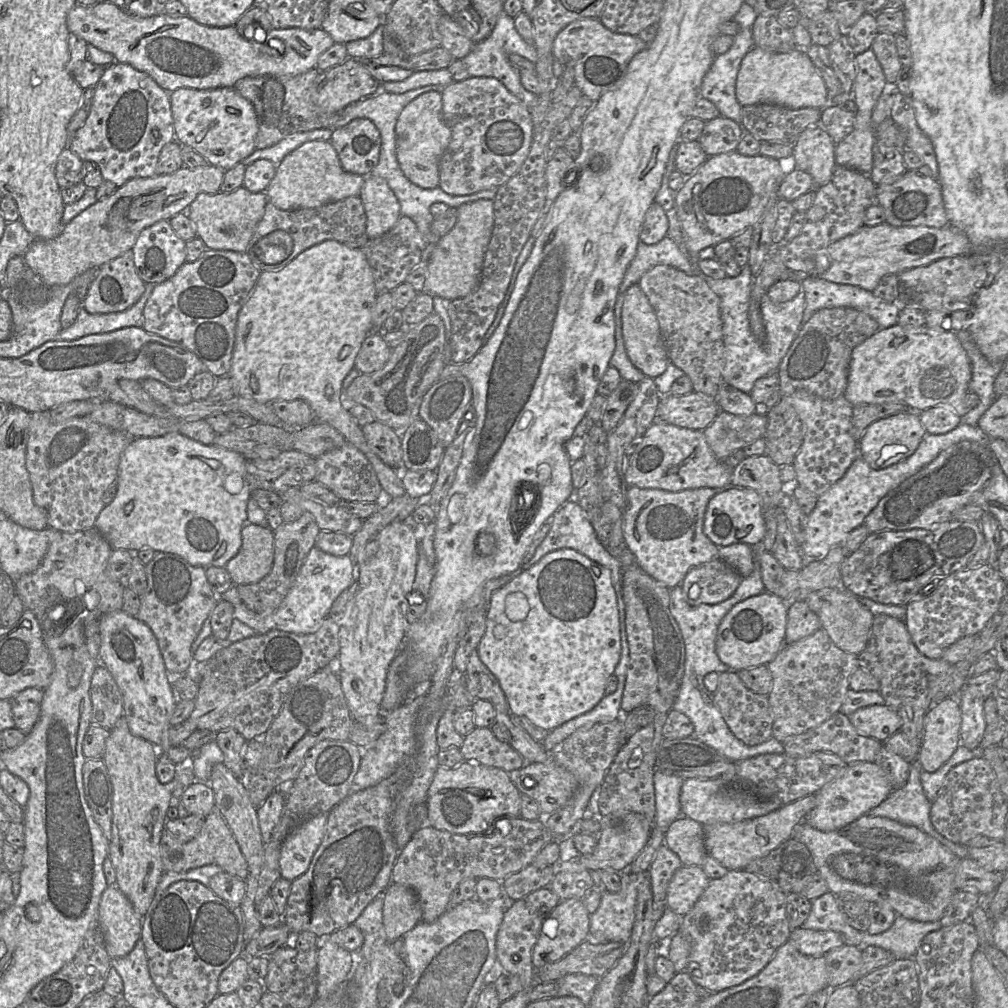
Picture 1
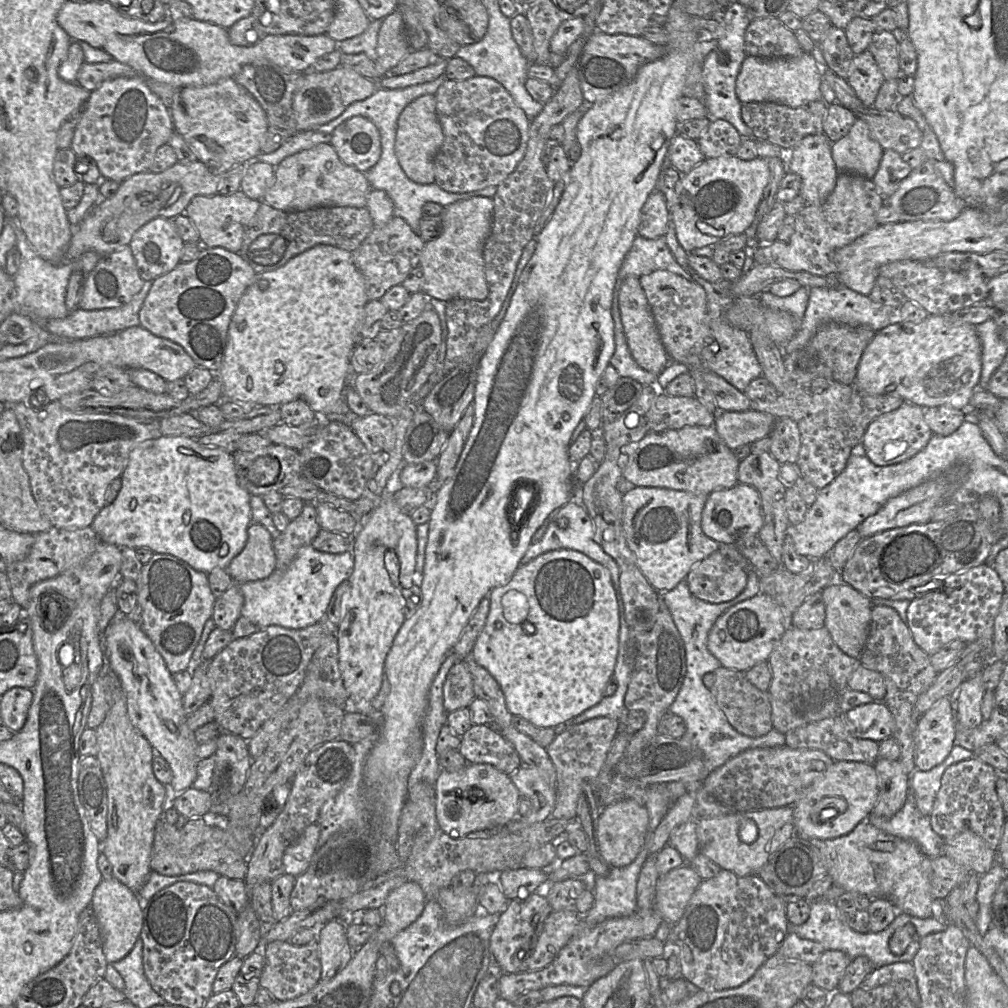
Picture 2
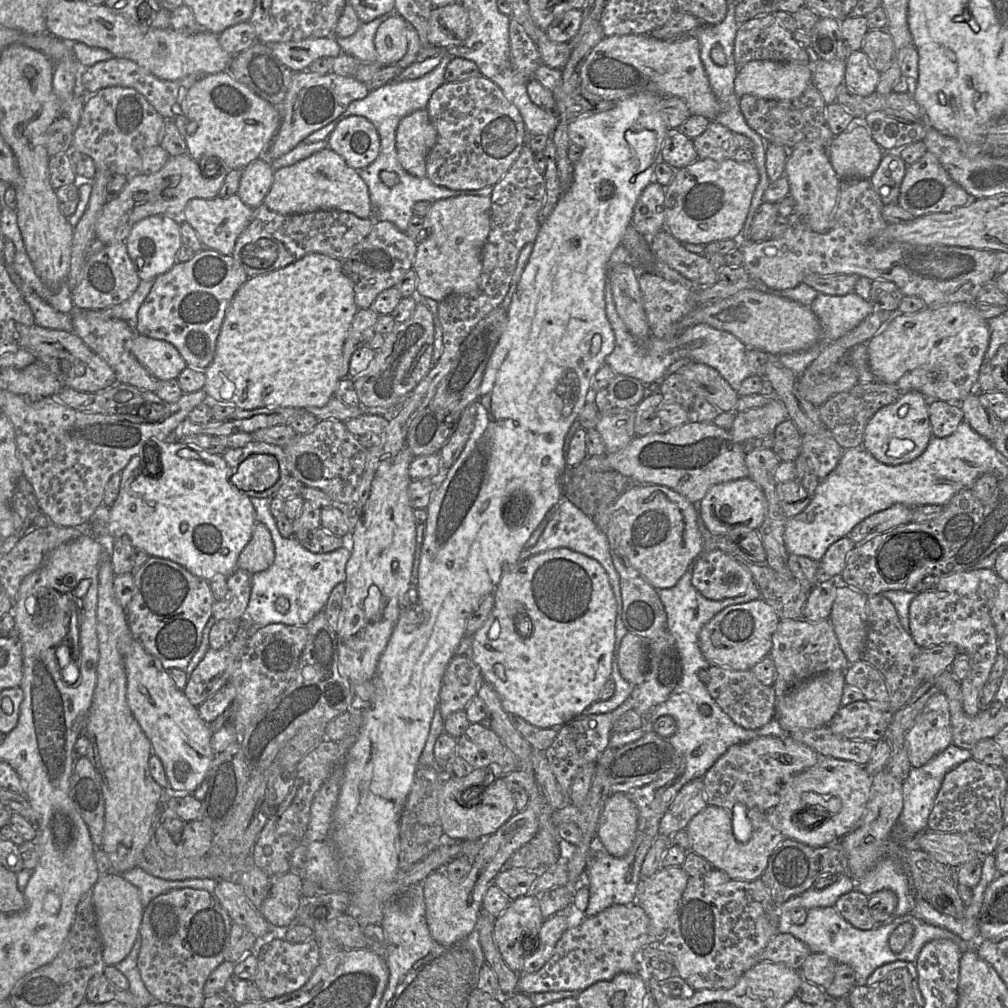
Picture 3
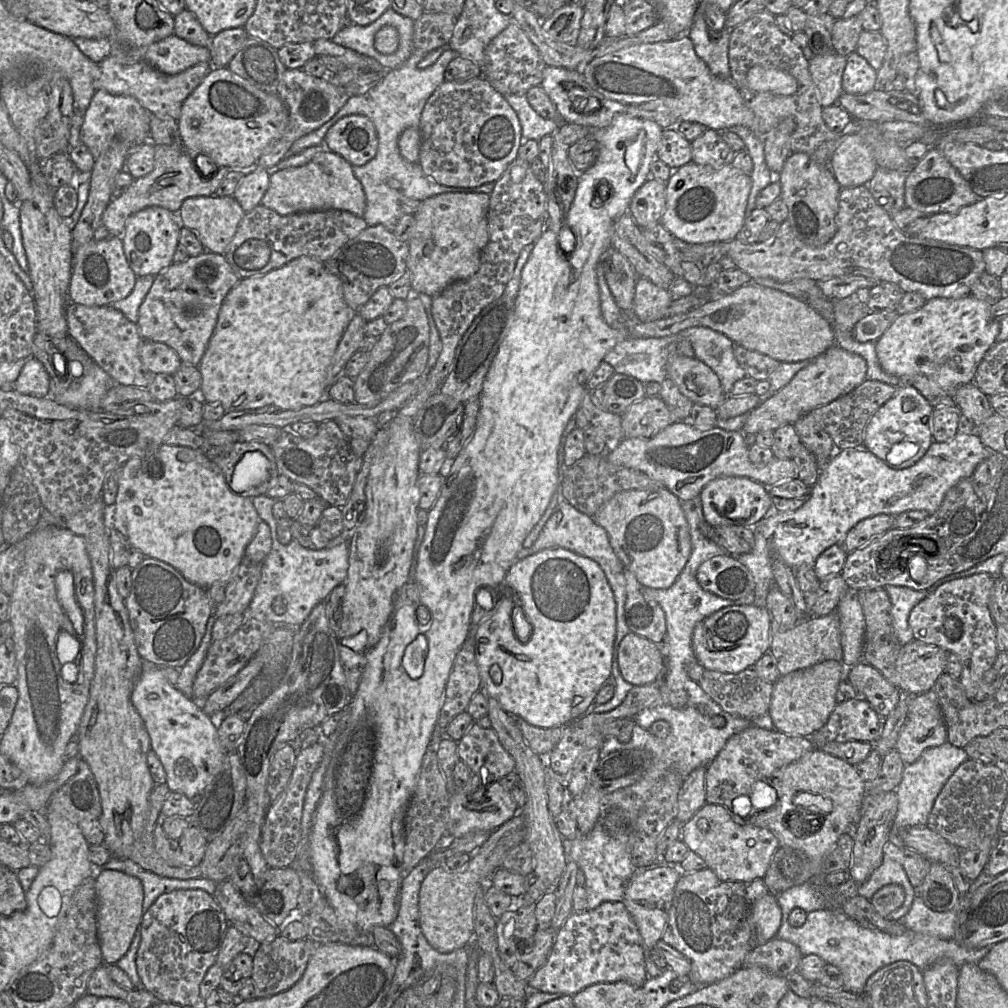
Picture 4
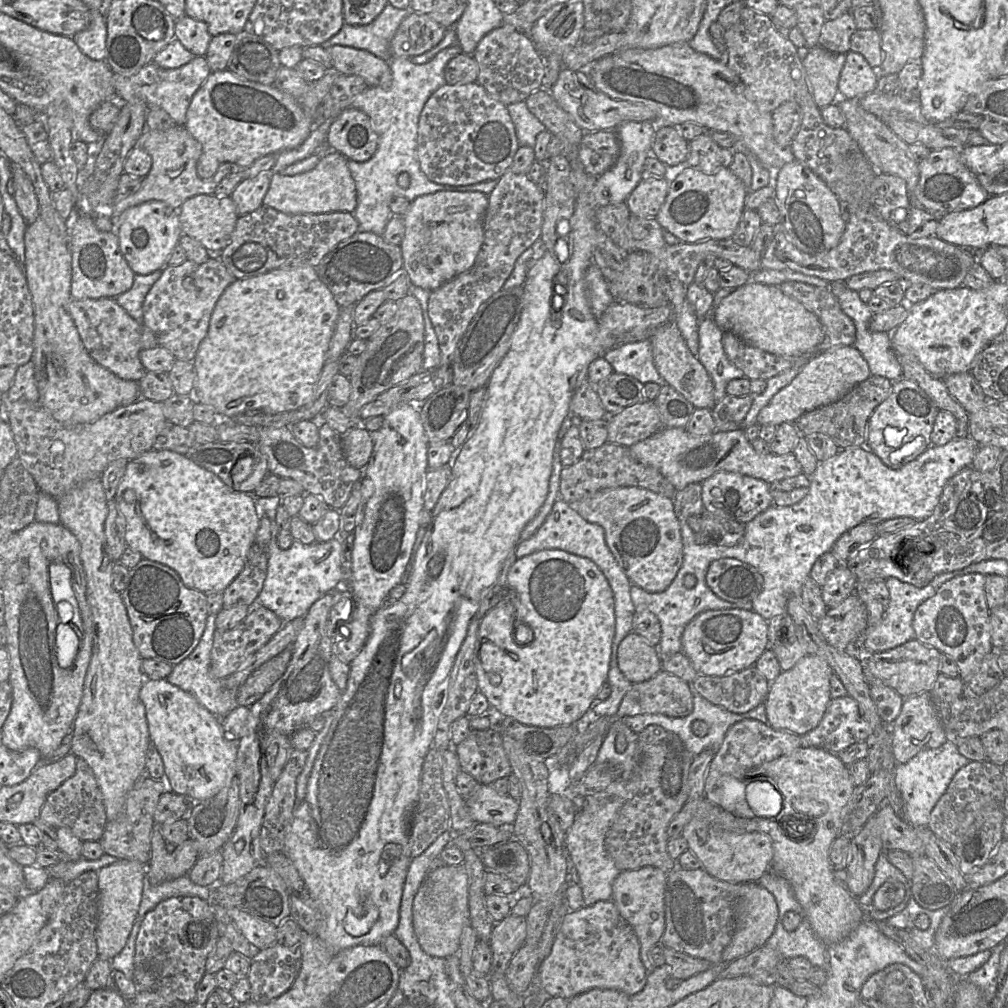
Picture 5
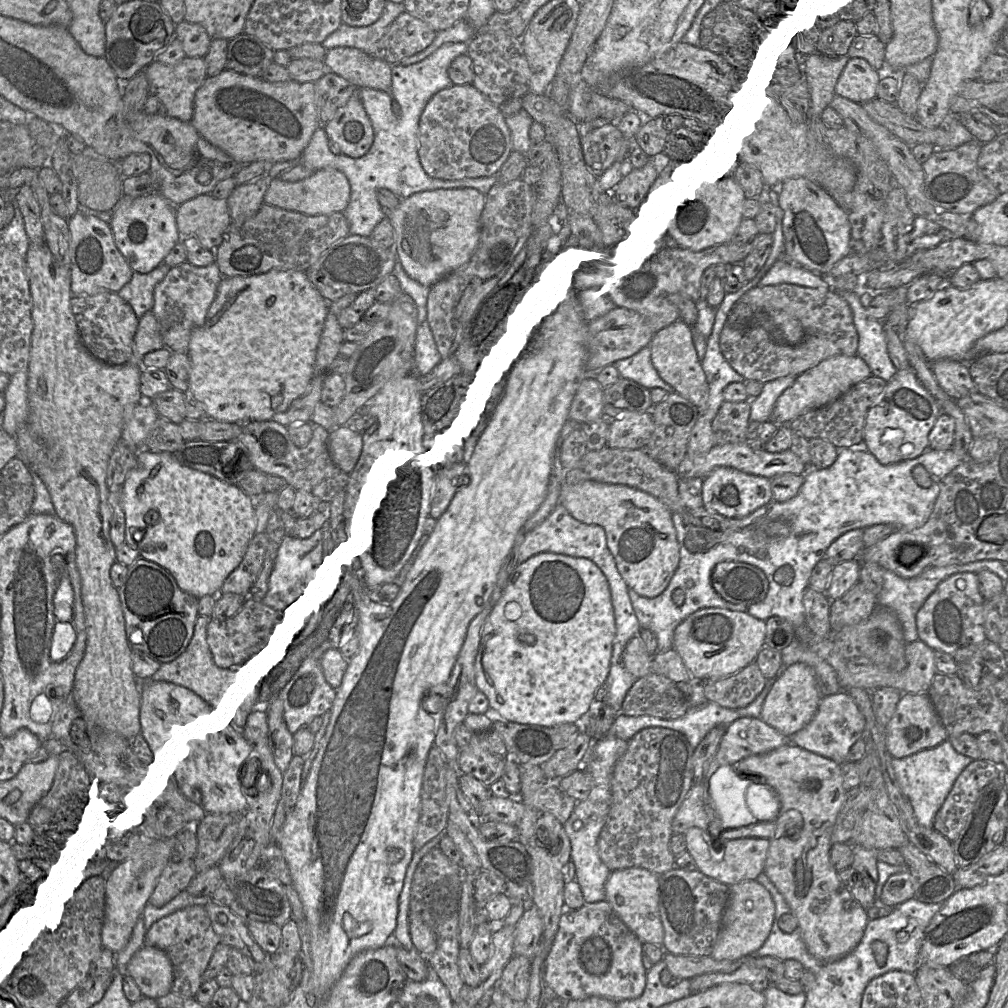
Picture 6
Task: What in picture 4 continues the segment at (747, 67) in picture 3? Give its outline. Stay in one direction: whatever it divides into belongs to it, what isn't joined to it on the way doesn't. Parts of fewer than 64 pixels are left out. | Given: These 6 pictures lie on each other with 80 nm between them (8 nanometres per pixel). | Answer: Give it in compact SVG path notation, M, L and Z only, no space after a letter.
M761 65L753 66L746 75L747 85L757 92L788 96L797 91L798 82L786 71Z

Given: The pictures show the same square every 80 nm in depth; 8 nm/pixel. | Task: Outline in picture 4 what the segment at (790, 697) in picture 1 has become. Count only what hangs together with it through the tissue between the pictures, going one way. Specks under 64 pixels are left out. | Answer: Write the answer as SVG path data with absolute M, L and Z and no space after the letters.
M836 611L825 616L809 616L799 621L792 629L774 632L769 652L776 660L779 675L813 666L826 660L841 662L843 650L840 640L840 621Z

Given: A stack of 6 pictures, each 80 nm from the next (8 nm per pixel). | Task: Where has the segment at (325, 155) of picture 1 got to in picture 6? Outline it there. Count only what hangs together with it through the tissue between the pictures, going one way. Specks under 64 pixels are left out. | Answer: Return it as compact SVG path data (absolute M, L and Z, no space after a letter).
M326 168L315 171L311 176L297 182L287 182L279 177L269 179L263 203L306 216L343 212L350 200L350 184L339 170Z

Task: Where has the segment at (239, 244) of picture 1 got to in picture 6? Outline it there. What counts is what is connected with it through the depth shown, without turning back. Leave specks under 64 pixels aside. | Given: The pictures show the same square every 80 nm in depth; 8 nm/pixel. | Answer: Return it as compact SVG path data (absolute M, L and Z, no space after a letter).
M202 194L176 207L176 224L182 238L194 238L208 250L215 250L232 225L227 199L215 199Z

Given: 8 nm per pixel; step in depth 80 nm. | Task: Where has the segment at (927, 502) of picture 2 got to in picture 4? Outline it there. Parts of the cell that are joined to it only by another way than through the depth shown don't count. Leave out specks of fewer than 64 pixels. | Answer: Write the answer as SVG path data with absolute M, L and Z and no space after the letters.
M878 514L859 521L852 527L844 541L841 543L846 553L850 553L864 545L872 538L885 533L894 524L895 516L889 514Z

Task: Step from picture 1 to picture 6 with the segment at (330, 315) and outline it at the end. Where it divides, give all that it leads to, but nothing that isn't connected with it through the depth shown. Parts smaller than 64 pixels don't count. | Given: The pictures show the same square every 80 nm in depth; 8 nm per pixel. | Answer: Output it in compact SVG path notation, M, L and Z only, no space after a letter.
M278 270L257 276L222 278L216 296L208 309L205 323L200 327L196 327L190 336L187 352L191 363L189 397L204 405L208 419L217 421L231 423L261 422L271 420L274 416L284 413L295 399L306 392L316 375L316 352L328 312L329 303L309 281L305 271Z

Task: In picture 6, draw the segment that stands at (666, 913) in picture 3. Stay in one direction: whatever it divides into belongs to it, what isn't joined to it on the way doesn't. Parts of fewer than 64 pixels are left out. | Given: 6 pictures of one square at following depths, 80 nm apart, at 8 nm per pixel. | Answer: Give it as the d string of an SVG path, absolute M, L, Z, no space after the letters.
M639 867L611 871L605 884L606 900L643 944L663 945L664 927L659 910L658 875Z

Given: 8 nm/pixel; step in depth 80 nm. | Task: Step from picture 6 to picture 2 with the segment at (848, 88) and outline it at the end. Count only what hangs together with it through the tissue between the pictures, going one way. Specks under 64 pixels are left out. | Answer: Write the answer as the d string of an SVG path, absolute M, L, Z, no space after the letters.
M869 50L854 55L847 82L866 107L874 105L885 78Z

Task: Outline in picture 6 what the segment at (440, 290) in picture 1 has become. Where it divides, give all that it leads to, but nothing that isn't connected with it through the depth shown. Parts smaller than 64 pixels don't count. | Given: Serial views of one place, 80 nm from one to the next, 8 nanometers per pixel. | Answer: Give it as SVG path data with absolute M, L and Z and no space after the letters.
M441 189L401 199L386 218L394 229L395 253L407 275L430 287L465 265L476 250L486 195L476 189Z

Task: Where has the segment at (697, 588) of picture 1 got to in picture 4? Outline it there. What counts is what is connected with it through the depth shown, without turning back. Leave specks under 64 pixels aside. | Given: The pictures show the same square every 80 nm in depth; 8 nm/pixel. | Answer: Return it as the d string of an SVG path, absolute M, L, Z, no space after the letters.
M731 554L714 556L703 562L696 578L704 590L730 600L742 598L755 588L750 570Z

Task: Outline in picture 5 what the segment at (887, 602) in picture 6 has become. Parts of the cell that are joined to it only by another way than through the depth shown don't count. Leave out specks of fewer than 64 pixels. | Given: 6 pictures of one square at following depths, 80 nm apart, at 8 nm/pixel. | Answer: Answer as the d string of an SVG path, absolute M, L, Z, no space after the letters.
M961 570L942 573L934 577L925 587L918 588L911 584L901 582L897 578L890 577L885 580L889 591L889 604L882 620L873 626L869 626L863 633L863 646L872 652L883 652L900 646L916 638L912 626L913 617L917 608L927 599L933 597L938 589L947 581L959 575Z

